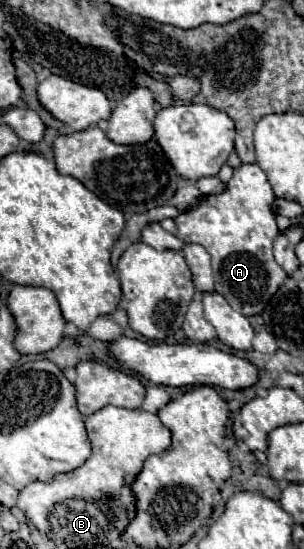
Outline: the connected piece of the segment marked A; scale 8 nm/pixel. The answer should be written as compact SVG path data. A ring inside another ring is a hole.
M239 165L229 181L229 187L219 193L219 195L207 195L205 199L201 199L201 203L185 213L181 213L175 223L177 223L177 237L183 243L199 243L203 245L211 259L213 259L213 275L215 275L215 291L221 293L233 309L241 311L245 317L251 315L259 315L263 313L265 305L269 303L269 299L273 297L273 293L281 287L281 283L285 283L287 273L275 263L273 259L273 241L279 235L277 223L275 223L275 213L273 213L273 189L265 177L265 173L261 171L259 165Z

